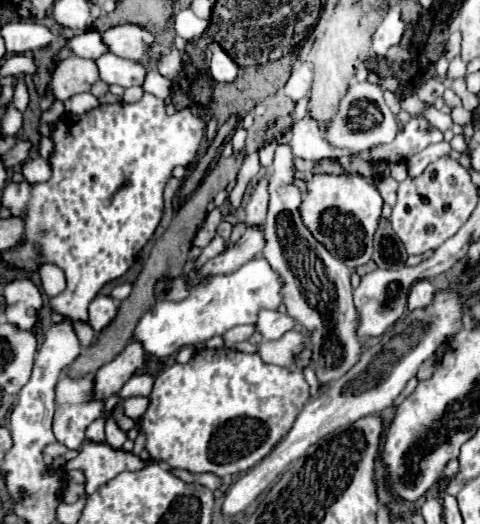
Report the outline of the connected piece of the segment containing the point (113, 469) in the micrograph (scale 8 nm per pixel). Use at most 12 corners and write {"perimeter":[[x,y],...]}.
{"perimeter":[[86,440],[74,460],[55,473],[80,470],[94,494],[120,472],[156,460]]}

